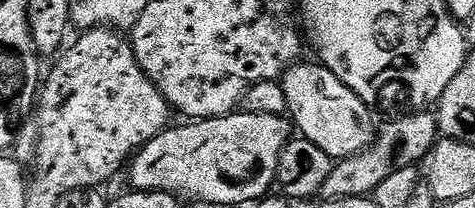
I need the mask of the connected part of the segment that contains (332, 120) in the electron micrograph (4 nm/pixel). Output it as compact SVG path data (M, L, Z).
M298 63L292 65L280 78L283 87L283 95L287 95L287 107L289 108L288 116L304 140L315 143L315 147L320 147L322 151L327 151L327 155L334 159L343 157L353 157L357 153L362 153L365 149L370 148L373 142L377 140L379 125L373 122L373 113L370 102L364 101L351 87L347 87L337 76L320 63L305 65Z

